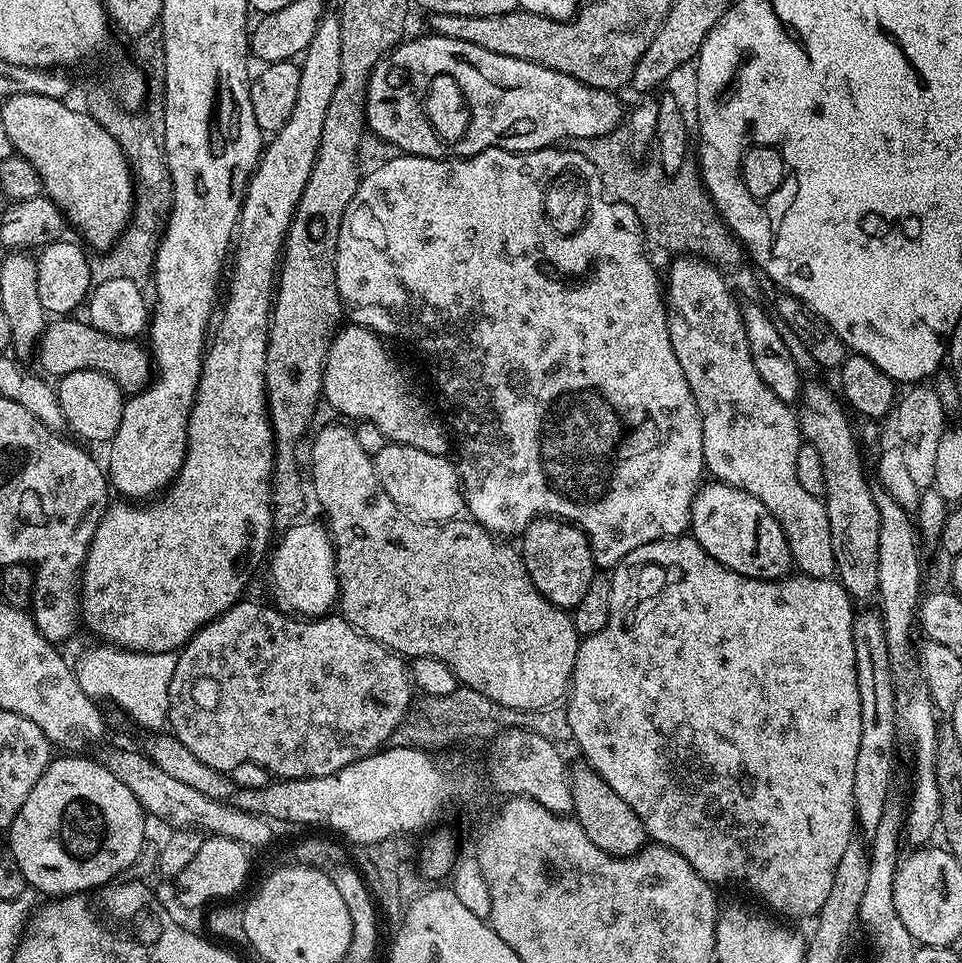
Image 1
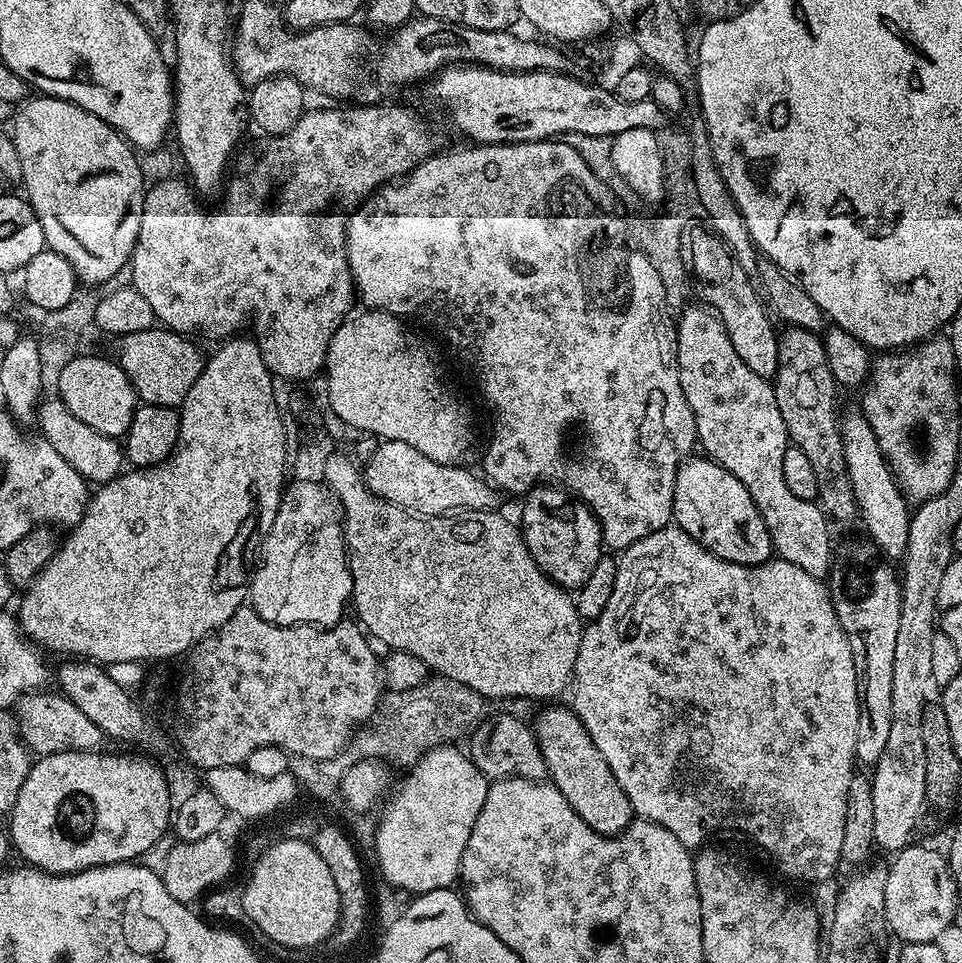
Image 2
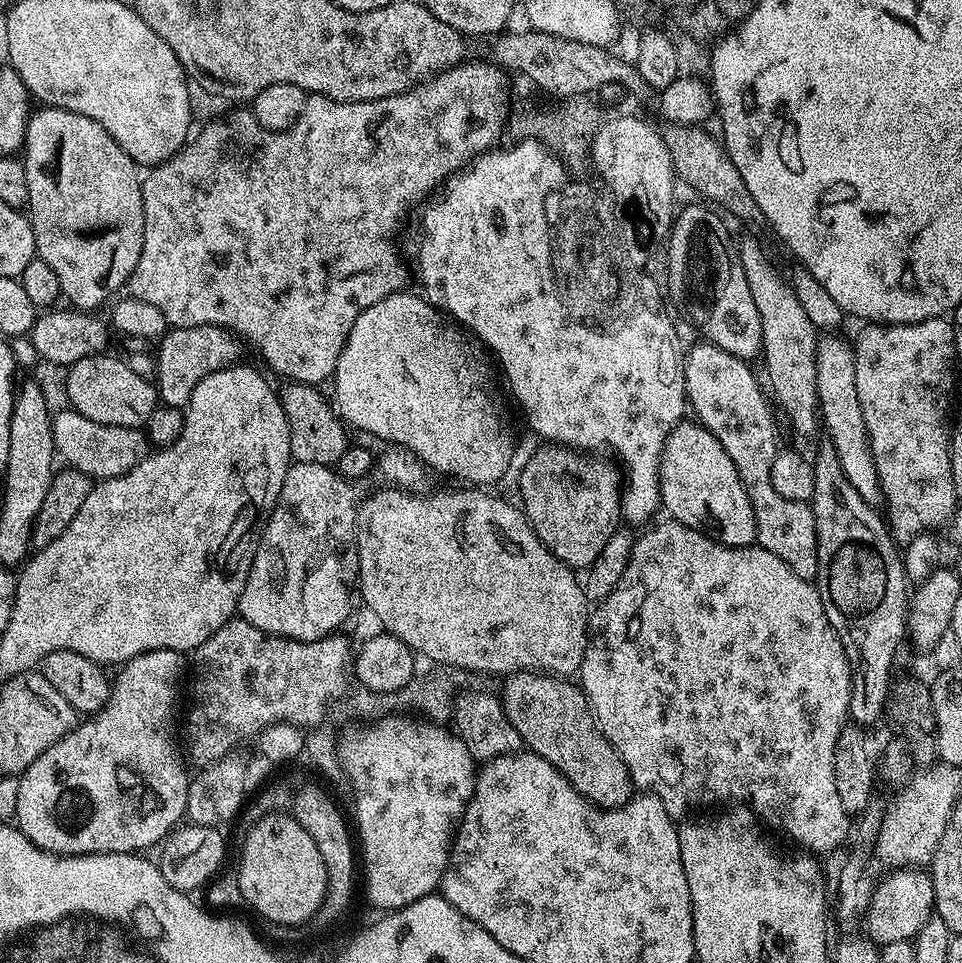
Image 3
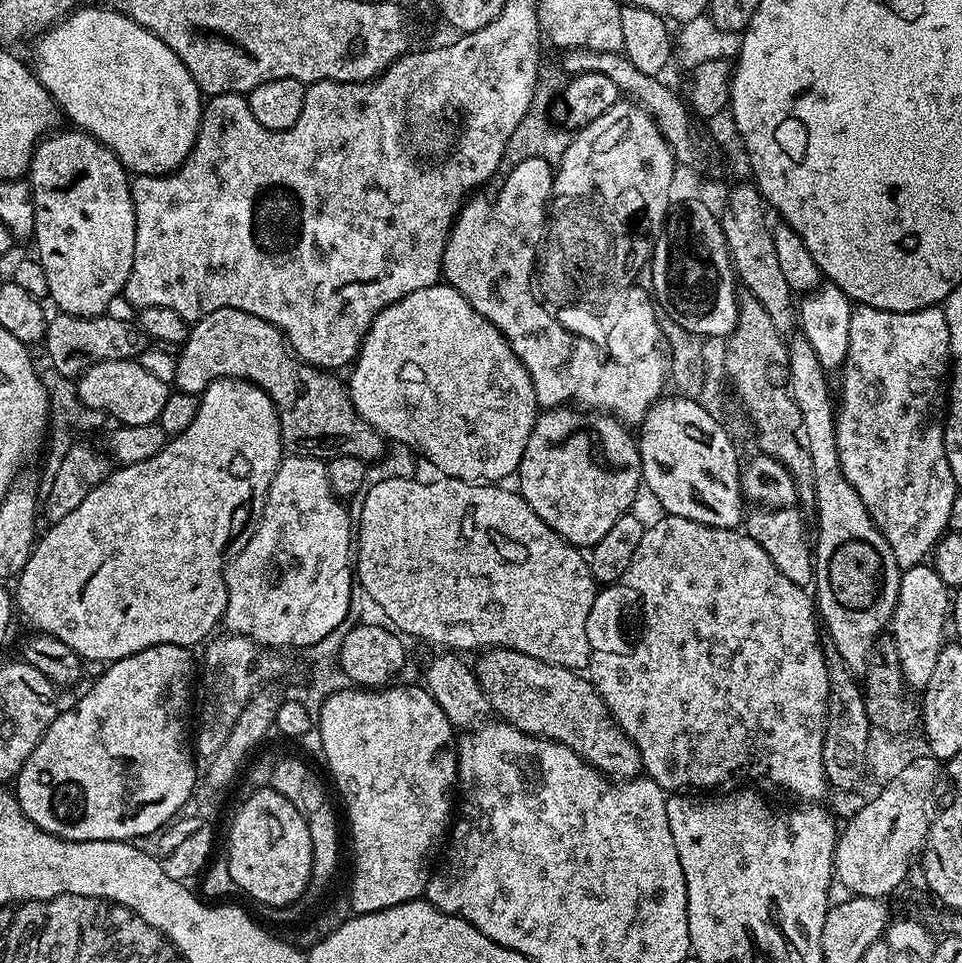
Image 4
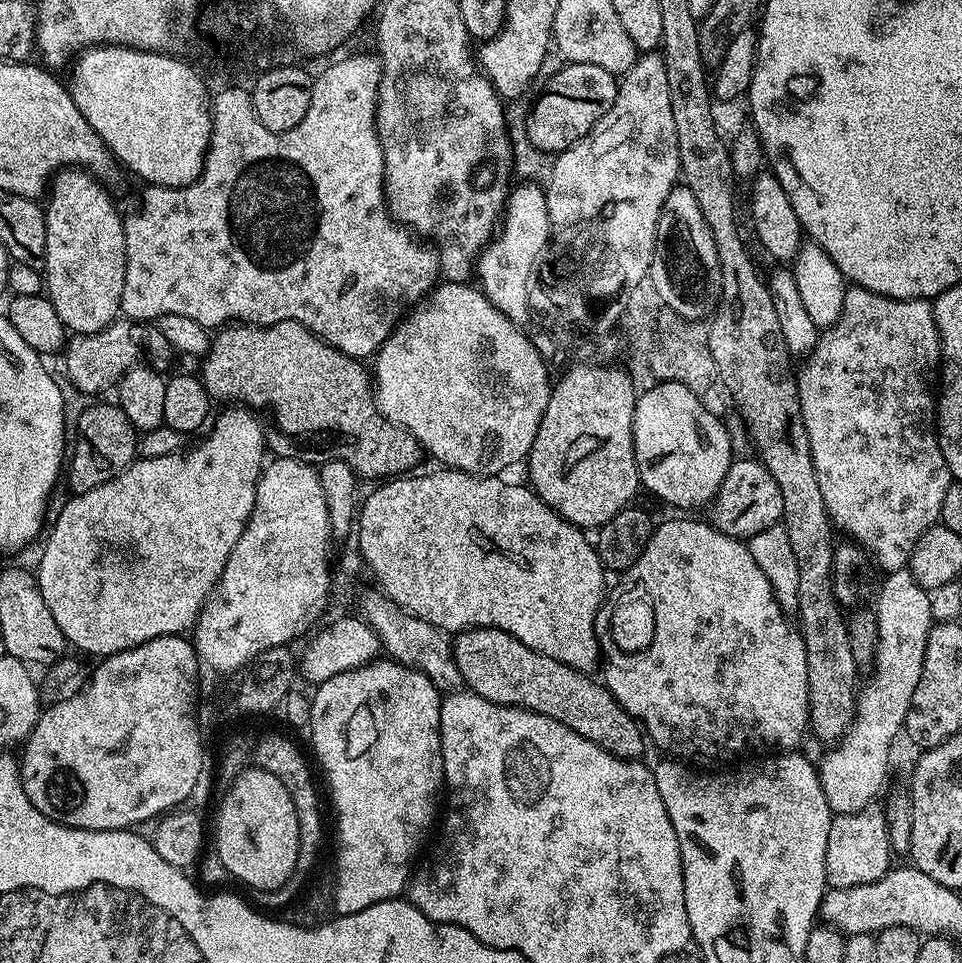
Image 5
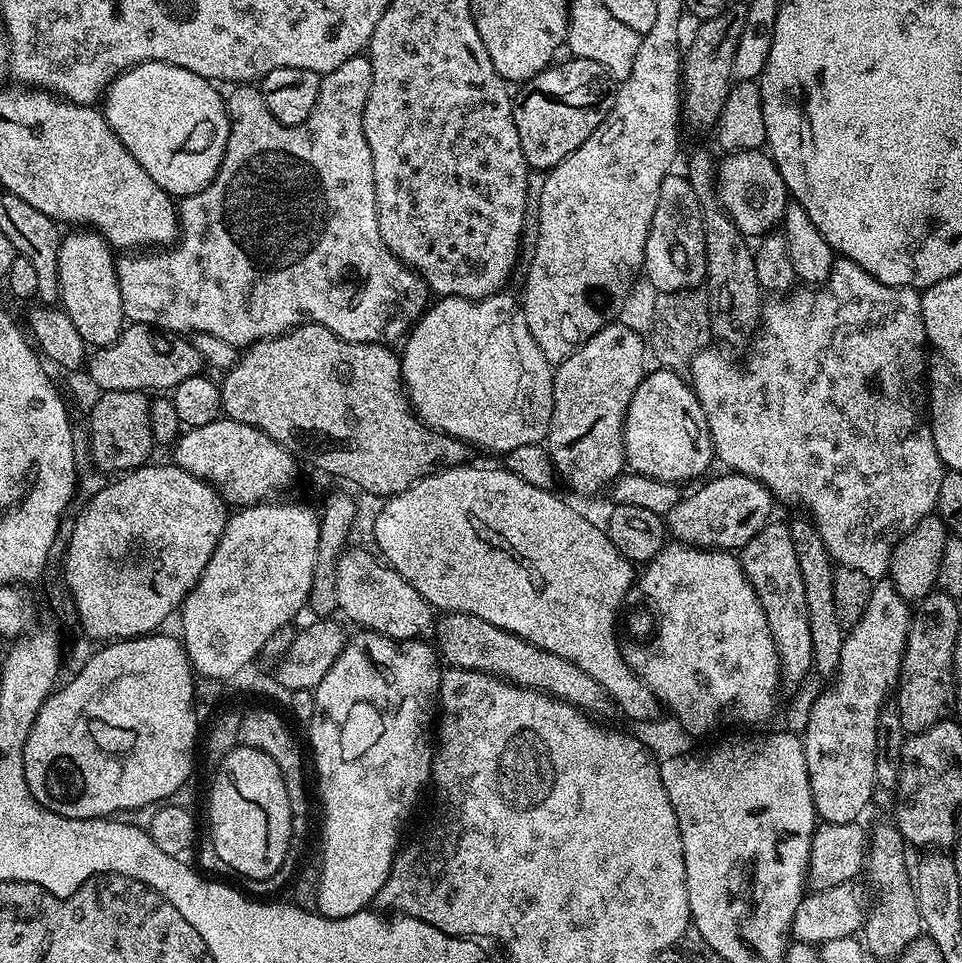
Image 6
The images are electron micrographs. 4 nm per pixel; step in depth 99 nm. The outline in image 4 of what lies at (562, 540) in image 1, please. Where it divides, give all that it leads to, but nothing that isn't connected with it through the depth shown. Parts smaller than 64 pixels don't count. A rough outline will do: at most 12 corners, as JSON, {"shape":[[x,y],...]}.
{"shape":[[541,411],[521,498],[590,550],[641,491],[614,416]]}

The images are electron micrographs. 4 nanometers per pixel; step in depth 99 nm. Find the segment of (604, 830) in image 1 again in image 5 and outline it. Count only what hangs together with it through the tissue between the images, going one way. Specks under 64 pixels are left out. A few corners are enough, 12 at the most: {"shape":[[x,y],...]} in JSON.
{"shape":[[497,628],[455,633],[467,691],[554,718],[619,760],[639,723],[589,673]]}

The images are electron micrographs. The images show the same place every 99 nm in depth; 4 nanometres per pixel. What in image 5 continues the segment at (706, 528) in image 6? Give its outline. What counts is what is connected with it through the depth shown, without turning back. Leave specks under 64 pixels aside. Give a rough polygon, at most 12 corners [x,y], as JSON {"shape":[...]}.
{"shape":[[736,458],[712,500],[719,532],[750,538],[783,521],[759,459]]}

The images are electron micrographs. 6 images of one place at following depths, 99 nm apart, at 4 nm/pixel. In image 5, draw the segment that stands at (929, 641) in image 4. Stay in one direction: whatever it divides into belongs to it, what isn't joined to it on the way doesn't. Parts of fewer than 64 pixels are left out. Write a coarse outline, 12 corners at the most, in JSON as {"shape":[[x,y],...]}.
{"shape":[[883,577],[874,671],[819,761],[833,814],[888,776],[933,626],[929,589]]}

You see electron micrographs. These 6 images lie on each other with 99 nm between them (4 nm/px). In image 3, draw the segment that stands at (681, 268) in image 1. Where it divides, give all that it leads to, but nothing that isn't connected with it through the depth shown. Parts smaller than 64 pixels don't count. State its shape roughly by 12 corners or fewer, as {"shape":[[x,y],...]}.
{"shape":[[707,342],[684,394],[750,498],[756,544],[815,581],[811,503],[782,498],[773,405],[749,361]]}

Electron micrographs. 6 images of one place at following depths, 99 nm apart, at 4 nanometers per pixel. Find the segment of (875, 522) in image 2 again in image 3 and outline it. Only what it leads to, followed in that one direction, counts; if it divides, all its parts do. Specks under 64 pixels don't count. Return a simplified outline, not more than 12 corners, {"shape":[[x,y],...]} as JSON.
{"shape":[[817,342],[817,402],[846,482],[881,503],[858,402],[856,354]]}

